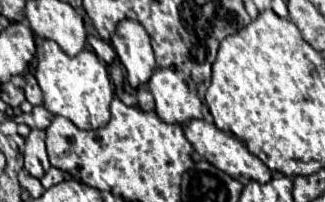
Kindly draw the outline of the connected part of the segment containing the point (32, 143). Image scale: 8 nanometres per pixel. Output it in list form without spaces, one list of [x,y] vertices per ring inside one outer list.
[[[31,129],[29,137],[25,139],[25,169],[41,179],[45,171],[51,167],[47,161],[47,151],[45,151],[45,131],[43,129]]]

